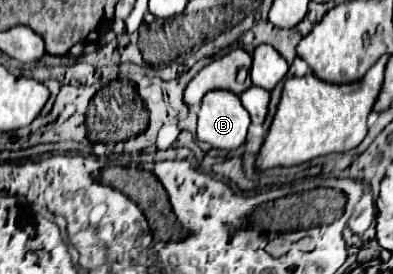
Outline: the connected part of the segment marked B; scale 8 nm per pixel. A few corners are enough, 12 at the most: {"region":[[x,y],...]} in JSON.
{"region":[[209,91],[197,137],[215,149],[245,141],[249,113],[235,93]]}

